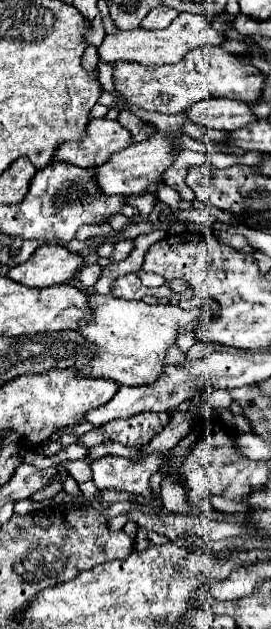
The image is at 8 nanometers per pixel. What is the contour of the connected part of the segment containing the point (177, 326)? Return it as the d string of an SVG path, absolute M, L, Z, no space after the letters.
M90 295L94 305L94 321L82 323L80 333L96 345L96 353L88 367L80 371L84 377L112 379L118 385L142 387L152 385L164 375L164 359L172 345L176 345L178 335L194 325L204 315L202 307L182 309L170 303L148 305L144 301L126 301L112 295Z

